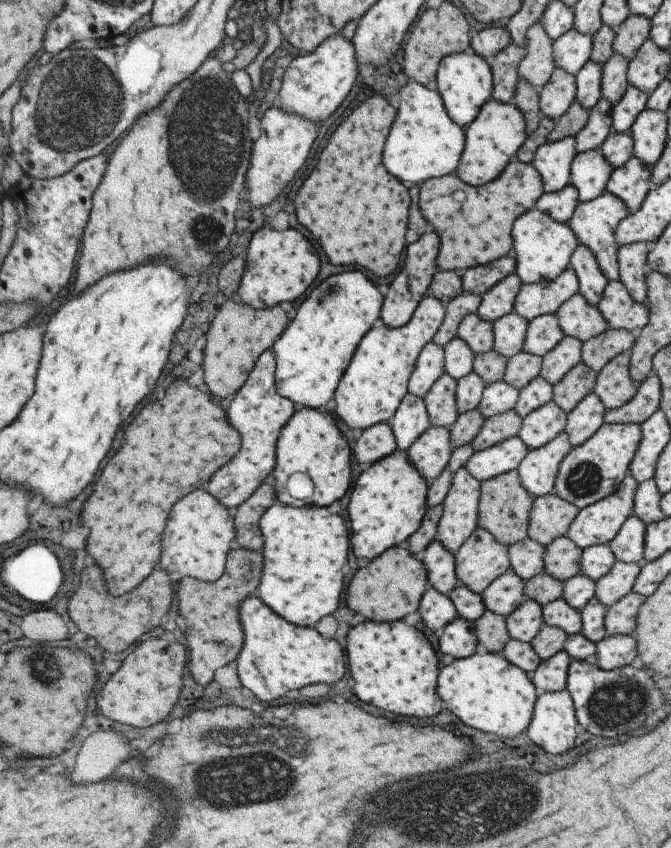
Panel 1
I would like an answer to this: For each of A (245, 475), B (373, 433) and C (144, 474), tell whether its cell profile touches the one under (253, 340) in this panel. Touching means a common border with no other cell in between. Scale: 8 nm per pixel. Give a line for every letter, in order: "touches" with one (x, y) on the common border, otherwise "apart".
A: touches (251, 370)
B: apart
C: touches (212, 395)

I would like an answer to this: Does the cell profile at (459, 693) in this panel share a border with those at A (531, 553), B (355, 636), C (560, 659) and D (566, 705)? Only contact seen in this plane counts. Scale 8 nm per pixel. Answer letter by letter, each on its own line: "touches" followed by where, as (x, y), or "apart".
A: apart
B: touches (436, 687)
C: touches (532, 683)
D: touches (532, 711)

